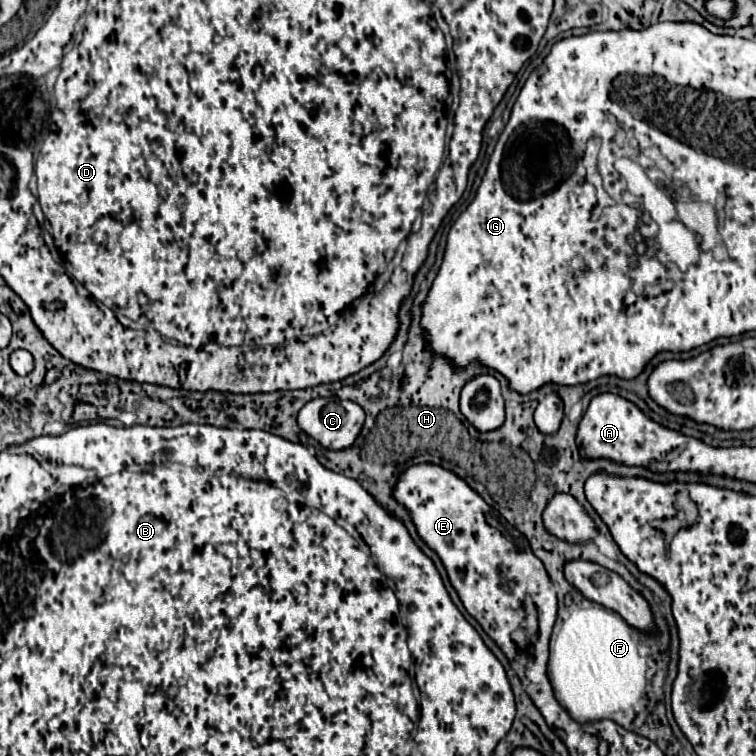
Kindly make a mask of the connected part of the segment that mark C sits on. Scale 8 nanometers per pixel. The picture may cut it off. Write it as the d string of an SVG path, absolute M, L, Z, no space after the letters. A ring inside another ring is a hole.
M317 397L305 403L305 407L299 411L299 427L313 437L317 443L321 443L327 449L345 449L353 445L355 437L359 435L365 421L363 409L353 401L341 401L339 397Z

